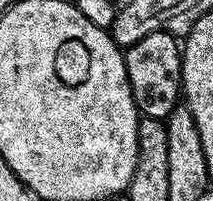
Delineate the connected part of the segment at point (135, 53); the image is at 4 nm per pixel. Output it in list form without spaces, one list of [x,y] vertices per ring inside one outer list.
[[[155,31],[127,47],[123,58],[125,71],[129,75],[129,87],[133,91],[133,99],[140,114],[158,121],[170,117],[175,106],[181,101],[183,55],[180,38],[165,31]]]

